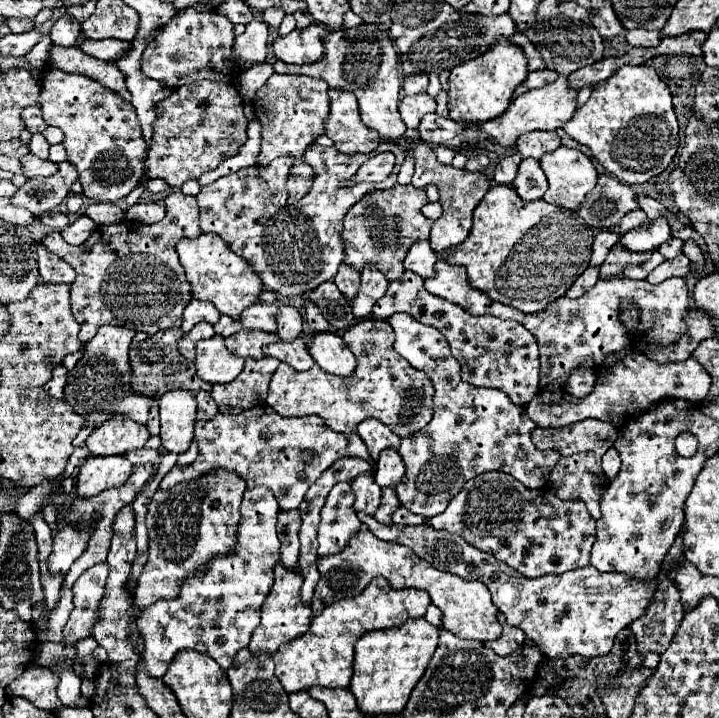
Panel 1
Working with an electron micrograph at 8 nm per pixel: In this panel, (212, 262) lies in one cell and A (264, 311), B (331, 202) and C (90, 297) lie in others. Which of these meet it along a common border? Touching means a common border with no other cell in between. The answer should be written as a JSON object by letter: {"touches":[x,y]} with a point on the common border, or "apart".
{"A":{"touches":[246,308]},"B":{"touches":[237,254]},"C":{"touches":[180,261]}}

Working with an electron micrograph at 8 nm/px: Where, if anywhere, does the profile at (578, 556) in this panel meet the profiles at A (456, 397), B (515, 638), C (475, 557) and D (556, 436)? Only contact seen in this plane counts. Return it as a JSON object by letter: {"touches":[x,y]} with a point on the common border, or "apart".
{"A":{"touches":[481,474]},"B":"apart","C":{"touches":[501,560]},"D":{"touches":[572,498]}}

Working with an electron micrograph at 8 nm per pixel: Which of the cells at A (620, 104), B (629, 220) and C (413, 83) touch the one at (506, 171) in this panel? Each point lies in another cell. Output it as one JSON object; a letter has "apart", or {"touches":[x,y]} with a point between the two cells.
{"A":"apart","B":"apart","C":"apart"}

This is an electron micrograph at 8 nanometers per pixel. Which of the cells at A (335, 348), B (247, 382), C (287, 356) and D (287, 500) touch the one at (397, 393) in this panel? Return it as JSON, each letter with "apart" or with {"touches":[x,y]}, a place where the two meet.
{"A":{"touches":[339,374]},"B":{"touches":[269,383]},"C":{"touches":[294,368]},"D":{"touches":[311,414]}}

